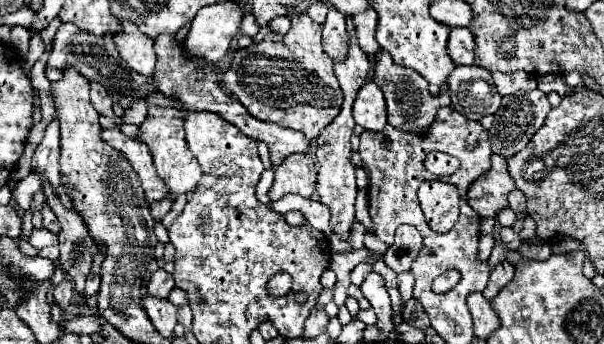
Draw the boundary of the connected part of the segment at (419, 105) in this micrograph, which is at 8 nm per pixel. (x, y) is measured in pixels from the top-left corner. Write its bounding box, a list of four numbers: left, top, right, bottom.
[374,50,450,134]

